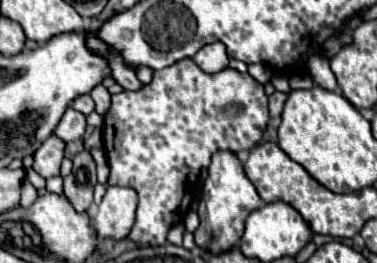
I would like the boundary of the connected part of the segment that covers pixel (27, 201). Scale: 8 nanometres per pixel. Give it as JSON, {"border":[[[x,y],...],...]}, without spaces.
{"border":[[[23,182],[23,188],[21,188],[21,206],[29,208],[35,200],[37,200],[37,190],[29,182]]]}

